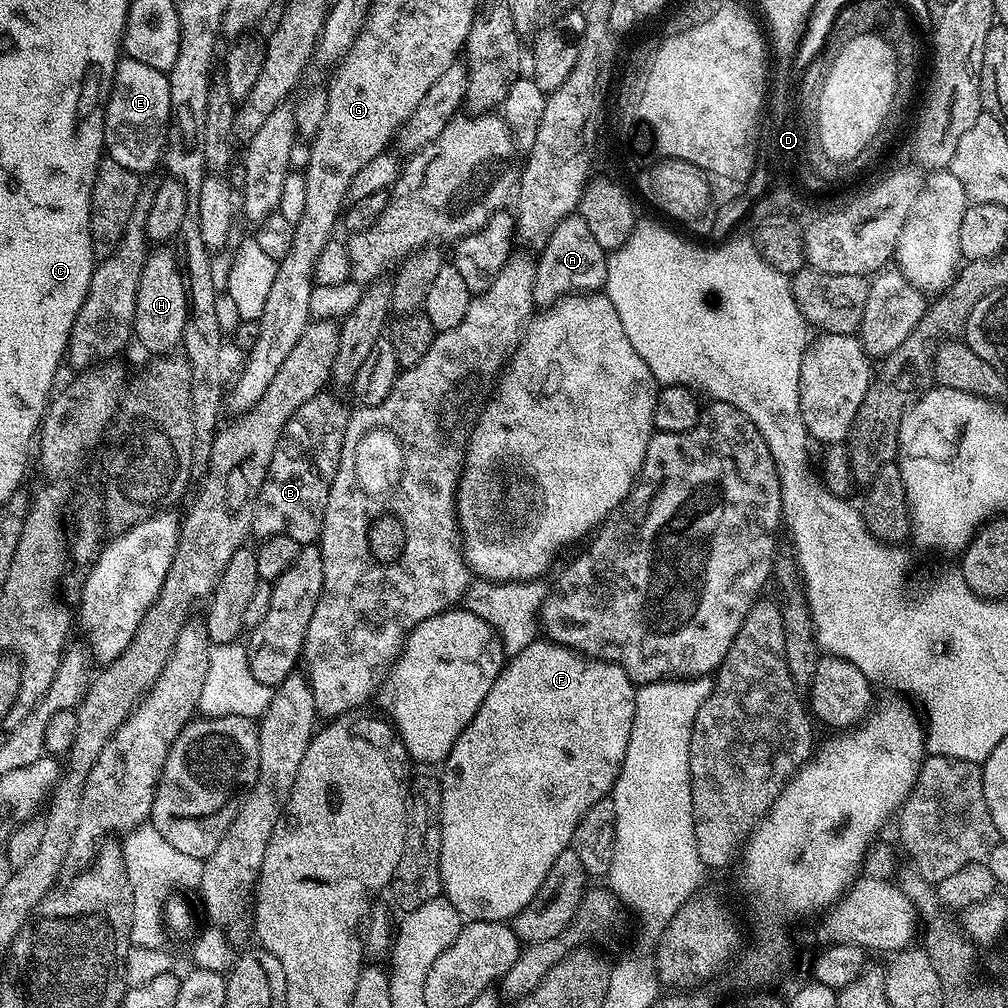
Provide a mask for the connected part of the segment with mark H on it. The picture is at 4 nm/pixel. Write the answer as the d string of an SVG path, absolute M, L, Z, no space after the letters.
M160 246L149 251L142 266L142 278L138 278L138 298L134 306L135 343L140 343L153 357L167 356L181 347L184 327L188 317L188 299L182 274L178 270L175 251Z

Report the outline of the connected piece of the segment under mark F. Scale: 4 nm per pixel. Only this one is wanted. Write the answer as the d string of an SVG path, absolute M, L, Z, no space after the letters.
M537 638L533 644L526 646L526 650L522 650L519 654L511 657L511 659L505 663L504 668L498 674L498 678L494 682L494 686L490 686L490 694L486 694L486 698L482 698L482 706L478 706L478 714L474 714L474 718L468 723L466 730L462 730L458 742L454 742L450 754L444 759L442 765L442 771L444 771L444 773L439 773L438 776L440 789L442 790L442 810L440 811L440 882L443 895L456 907L465 921L498 920L501 922L508 922L517 916L519 912L528 905L530 898L534 898L534 894L538 894L538 886L542 886L546 874L550 874L550 866L554 866L554 862L558 862L558 854L565 852L571 845L572 839L574 838L574 830L578 826L582 814L586 814L586 810L590 810L590 806L594 806L594 802L609 799L612 789L616 786L616 779L620 777L620 767L626 758L626 746L630 742L630 730L634 726L636 689L637 685L628 677L626 670L622 670L618 665L610 663L609 660L593 660L589 657L582 656L574 649L568 648L564 644L556 644L547 638Z

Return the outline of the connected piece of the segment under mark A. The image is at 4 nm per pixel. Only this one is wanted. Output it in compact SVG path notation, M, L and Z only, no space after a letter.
M578 214L562 218L562 222L554 226L554 234L550 234L546 246L539 249L538 256L540 260L535 261L536 277L532 291L532 303L537 309L546 309L573 294L599 293L607 285L609 253L598 246L590 226L586 226L586 218Z

